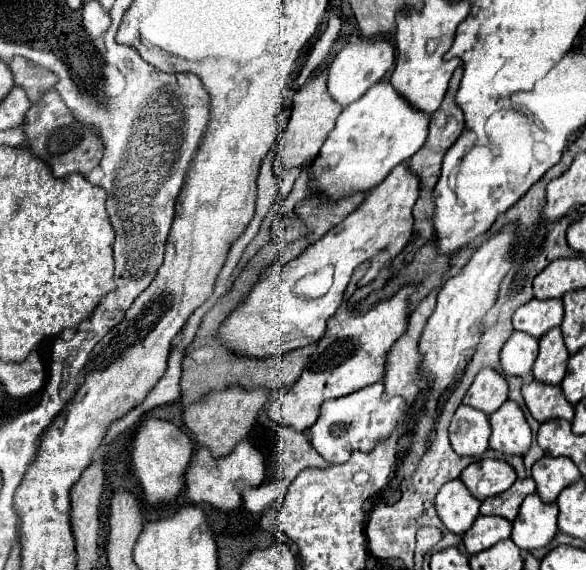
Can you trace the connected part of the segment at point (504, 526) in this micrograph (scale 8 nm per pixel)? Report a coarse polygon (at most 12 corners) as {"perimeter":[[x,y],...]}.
{"perimeter":[[479,516],[463,534],[467,554],[479,554],[511,536],[513,524]]}

